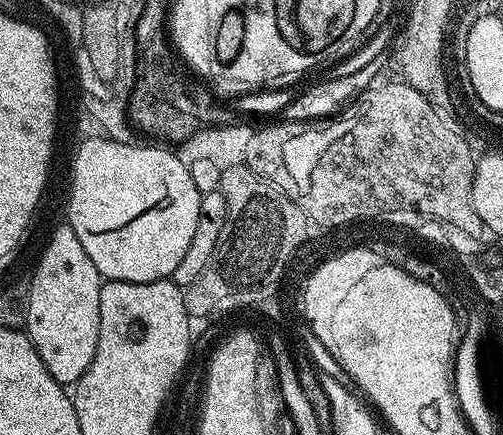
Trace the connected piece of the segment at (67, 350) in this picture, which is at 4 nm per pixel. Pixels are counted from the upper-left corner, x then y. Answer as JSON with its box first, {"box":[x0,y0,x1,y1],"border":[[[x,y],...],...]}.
{"box":[25,223,104,386],"border":[[[60,223],[60,228],[51,232],[39,261],[35,264],[35,273],[29,276],[27,322],[25,331],[41,362],[45,362],[45,370],[53,374],[58,384],[74,386],[89,370],[93,358],[97,354],[97,338],[101,330],[101,290],[104,279],[99,275],[97,266],[93,266],[93,258],[85,254],[85,246],[81,246],[81,238],[72,230],[70,224]]]}

